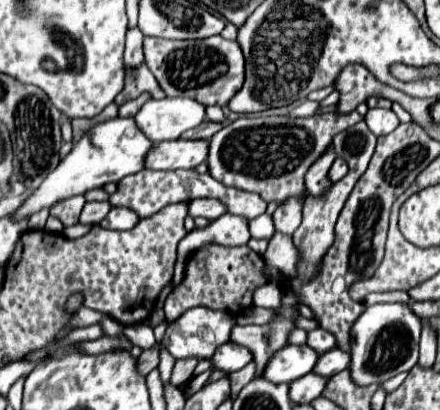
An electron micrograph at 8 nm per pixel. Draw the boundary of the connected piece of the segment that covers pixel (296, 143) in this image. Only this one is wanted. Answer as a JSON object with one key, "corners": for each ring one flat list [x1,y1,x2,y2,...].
{"corners":[[321,112,309,118,295,116,267,116,247,114,223,126,211,138,211,166,209,174,225,186,241,188,259,194,265,202,285,202,293,196,303,196,303,178,313,162,325,154,333,136,357,124,363,116,357,112]]}

